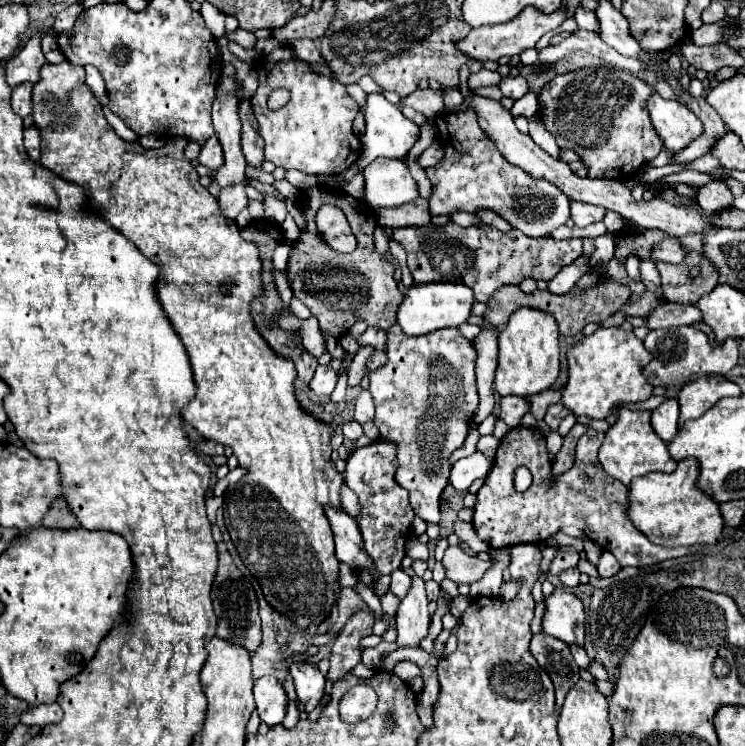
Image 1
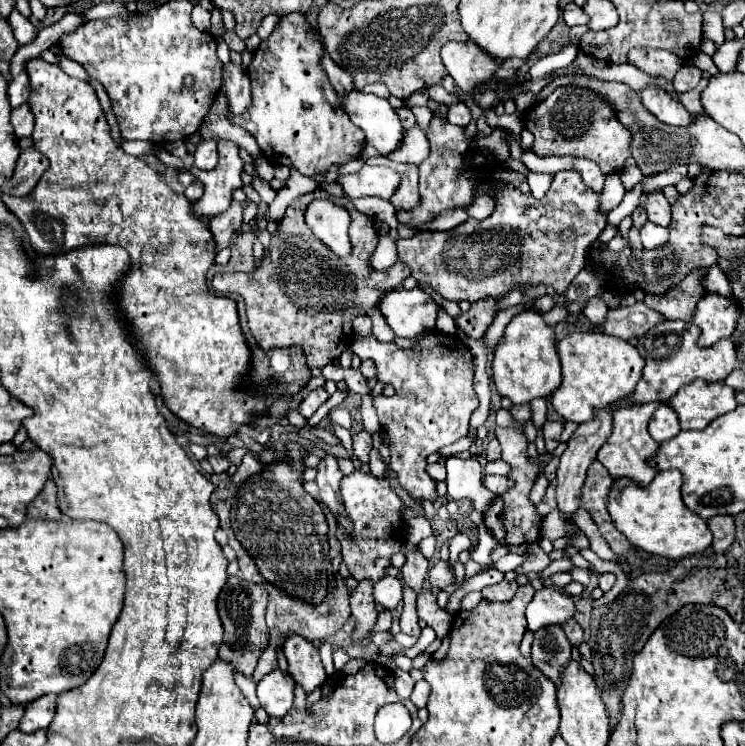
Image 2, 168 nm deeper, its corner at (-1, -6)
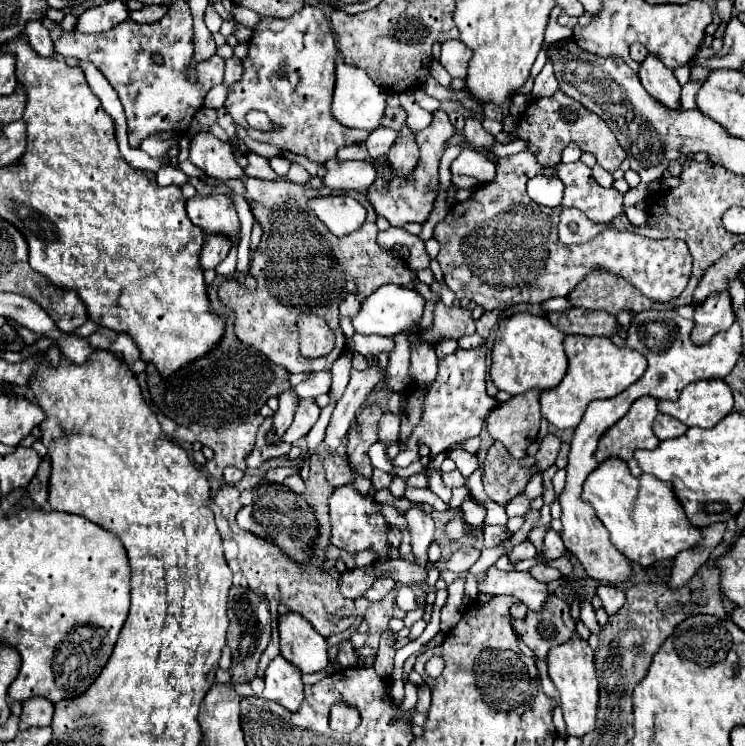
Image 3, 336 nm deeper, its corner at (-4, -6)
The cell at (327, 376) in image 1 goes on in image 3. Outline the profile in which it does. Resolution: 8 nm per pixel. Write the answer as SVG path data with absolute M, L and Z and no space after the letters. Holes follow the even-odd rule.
M300 398L300 406L296 410L294 422L290 424L290 428L282 436L278 436L274 428L270 428L266 432L266 442L272 444L274 440L282 440L282 442L292 444L292 442L296 442L298 438L302 438L310 432L310 428L316 424L318 416L320 416L320 408L316 406L316 402L312 398Z

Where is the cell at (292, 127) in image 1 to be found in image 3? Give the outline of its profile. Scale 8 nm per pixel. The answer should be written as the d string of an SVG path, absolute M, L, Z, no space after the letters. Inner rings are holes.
M304 6L296 16L286 20L260 18L248 42L248 54L242 58L242 80L228 86L224 106L234 122L242 124L248 136L258 142L274 144L318 164L336 158L338 148L360 144L368 138L366 130L344 128L332 118L330 104L336 82L336 54L338 50L330 20L318 8ZM248 110L266 112L278 128L272 132L252 130L246 124Z

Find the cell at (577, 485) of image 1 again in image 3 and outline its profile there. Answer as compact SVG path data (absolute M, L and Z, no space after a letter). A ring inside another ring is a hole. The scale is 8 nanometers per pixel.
M528 390L498 404L486 418L488 432L502 442L514 458L526 456L526 446L536 440L540 428L540 390Z

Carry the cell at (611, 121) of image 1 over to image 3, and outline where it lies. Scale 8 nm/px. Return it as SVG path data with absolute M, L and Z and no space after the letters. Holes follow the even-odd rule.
M560 90L552 98L538 98L536 102L528 104L526 112L518 118L514 138L510 138L510 132L500 132L496 136L496 140L500 144L508 144L510 140L528 140L528 142L536 144L540 148L538 162L542 166L556 164L560 160L562 148L568 146L570 142L574 142L584 152L592 152L596 156L598 164L608 172L616 172L620 168L620 164L624 162L624 158L626 158L624 150L616 142L616 136L606 126L606 122L598 114L586 110L584 106L580 106L576 100L572 100L570 96L566 96Z

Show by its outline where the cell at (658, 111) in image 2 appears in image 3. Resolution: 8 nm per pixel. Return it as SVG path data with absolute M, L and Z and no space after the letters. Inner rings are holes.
M648 54L640 64L638 76L642 78L642 86L656 98L664 102L668 108L678 108L680 104L680 84L672 70L668 70L656 54Z

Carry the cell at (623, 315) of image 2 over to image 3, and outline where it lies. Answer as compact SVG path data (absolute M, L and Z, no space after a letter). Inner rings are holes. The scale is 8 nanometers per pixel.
M570 308L566 312L548 312L546 318L564 334L612 336L614 332L618 332L616 318L612 318L612 314L600 314L592 310Z

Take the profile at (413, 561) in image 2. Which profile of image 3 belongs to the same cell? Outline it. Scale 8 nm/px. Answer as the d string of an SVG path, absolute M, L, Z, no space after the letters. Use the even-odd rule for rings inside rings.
M420 504L410 506L404 512L404 518L408 522L408 530L412 534L412 552L416 556L416 564L426 566L428 562L428 546L434 538L434 520L430 514L424 512Z

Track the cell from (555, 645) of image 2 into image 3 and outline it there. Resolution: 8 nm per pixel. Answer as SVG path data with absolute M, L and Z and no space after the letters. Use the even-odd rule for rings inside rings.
M554 594L548 596L542 610L528 610L528 614L520 620L510 618L510 624L538 658L546 658L552 646L566 642L574 634L576 626L570 616L568 602Z

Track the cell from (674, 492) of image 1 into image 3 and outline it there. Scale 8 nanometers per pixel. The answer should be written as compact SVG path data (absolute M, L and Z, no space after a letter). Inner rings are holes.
M606 458L590 472L582 486L582 500L592 504L596 516L610 532L616 550L644 568L658 560L674 558L678 552L692 548L700 540L698 528L688 526L680 502L672 498L672 486L650 474L638 478L632 476L626 462L620 458Z

